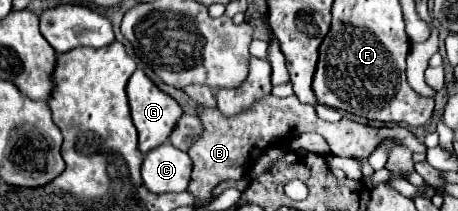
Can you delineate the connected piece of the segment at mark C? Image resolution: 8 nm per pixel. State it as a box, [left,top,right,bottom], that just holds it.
[141,142,191,194]

